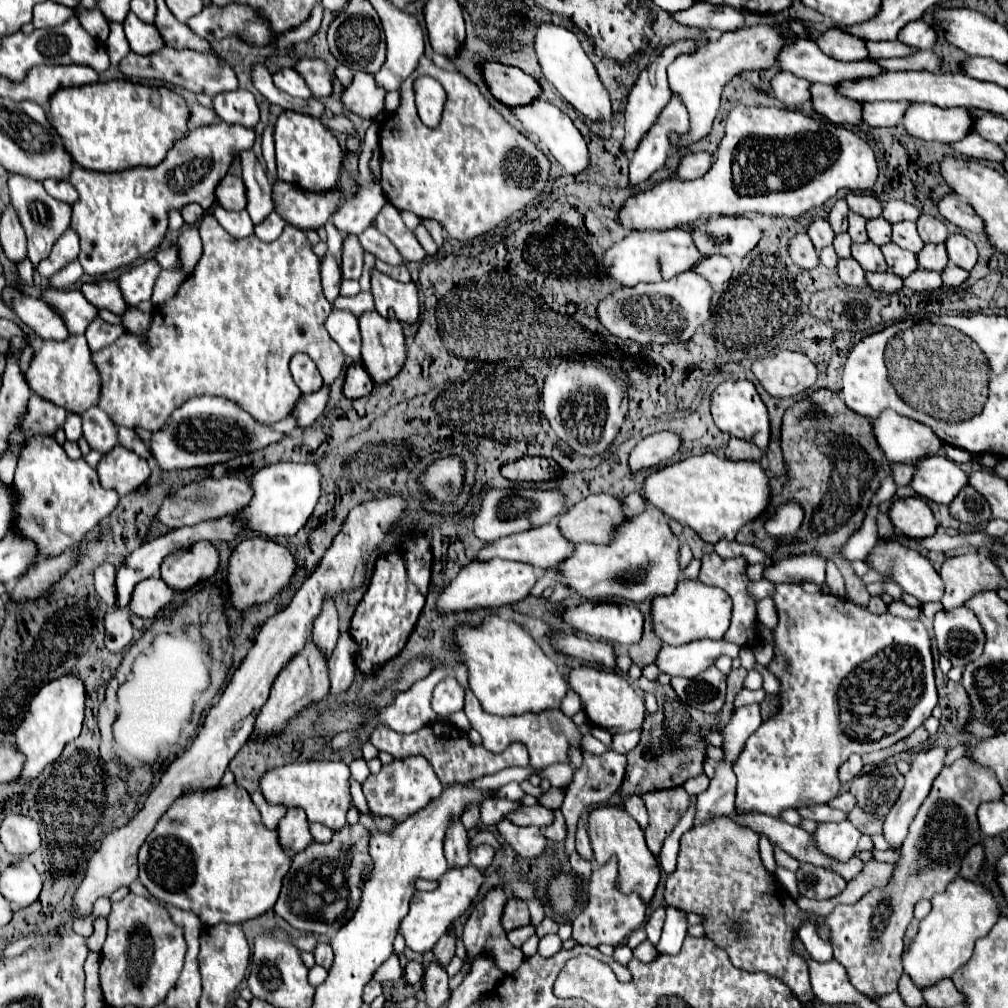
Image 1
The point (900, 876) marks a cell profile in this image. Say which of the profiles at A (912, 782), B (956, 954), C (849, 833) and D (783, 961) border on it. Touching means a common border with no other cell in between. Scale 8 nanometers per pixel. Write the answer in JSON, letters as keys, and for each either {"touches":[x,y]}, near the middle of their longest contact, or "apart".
{"A":{"touches":[920,805]},"B":{"touches":[945,888]},"C":"apart","D":{"touches":[826,927]}}

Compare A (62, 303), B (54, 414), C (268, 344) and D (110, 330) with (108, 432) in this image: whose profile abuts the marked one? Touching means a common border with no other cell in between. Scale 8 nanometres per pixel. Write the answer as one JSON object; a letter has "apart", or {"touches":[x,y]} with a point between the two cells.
{"A":"apart","B":"apart","C":{"touches":[107,415]},"D":"apart"}

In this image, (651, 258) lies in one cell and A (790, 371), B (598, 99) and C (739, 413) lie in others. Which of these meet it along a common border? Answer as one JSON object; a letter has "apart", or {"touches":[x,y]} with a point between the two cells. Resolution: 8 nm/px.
{"A":"apart","B":"apart","C":"apart"}

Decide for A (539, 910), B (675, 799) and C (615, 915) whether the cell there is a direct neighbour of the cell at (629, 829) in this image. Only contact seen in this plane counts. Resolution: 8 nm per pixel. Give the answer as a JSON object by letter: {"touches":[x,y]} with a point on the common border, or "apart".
{"A":"apart","B":{"touches":[647,845]},"C":{"touches":[616,880]}}

